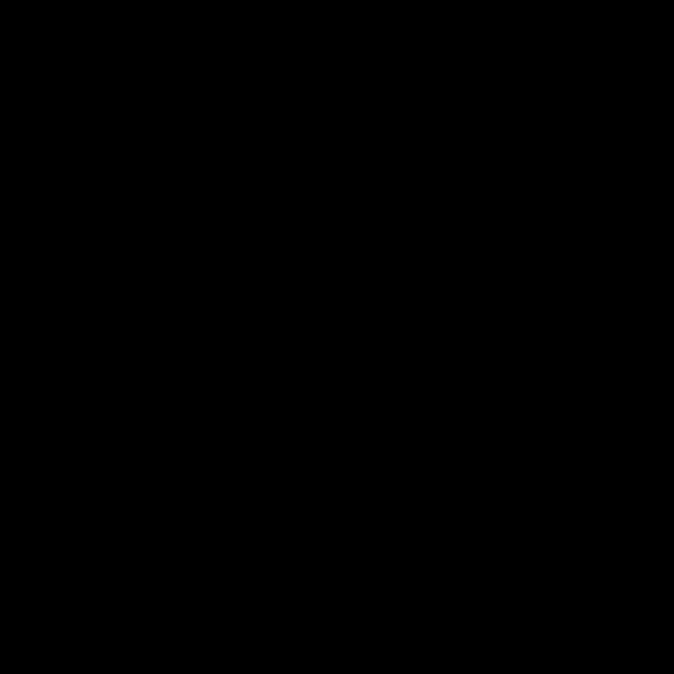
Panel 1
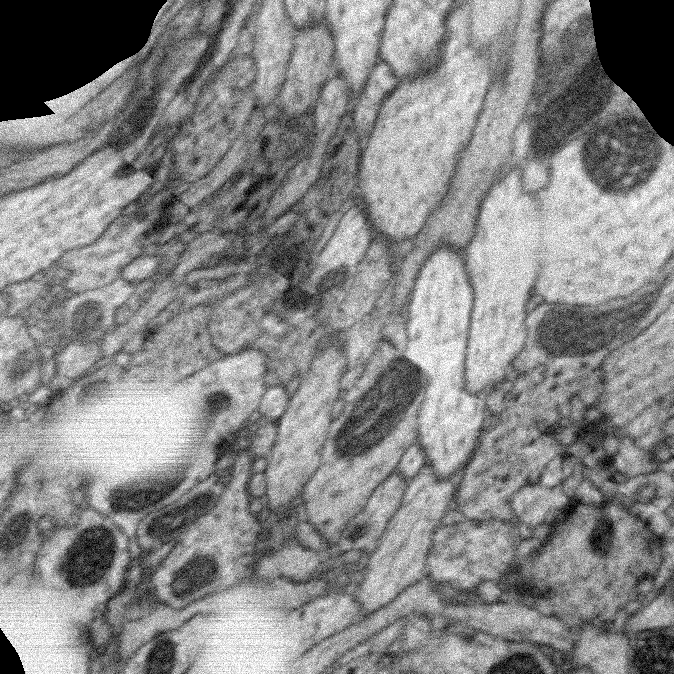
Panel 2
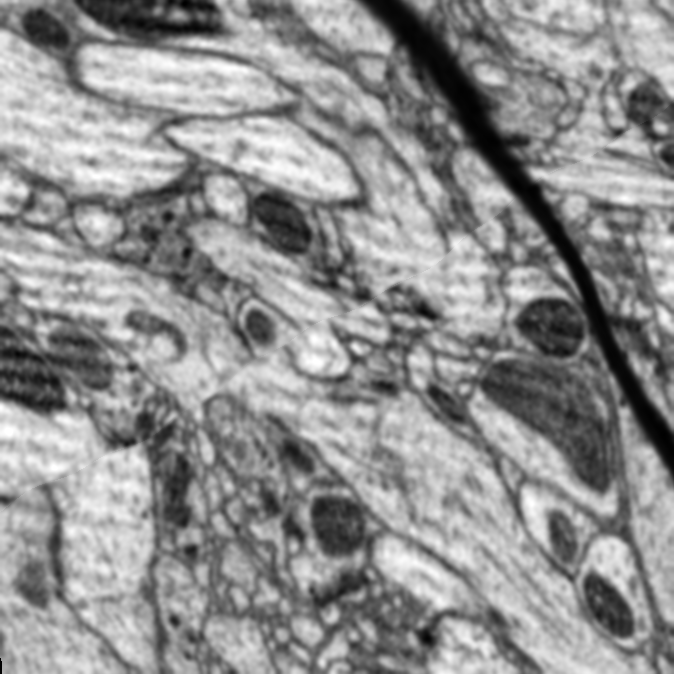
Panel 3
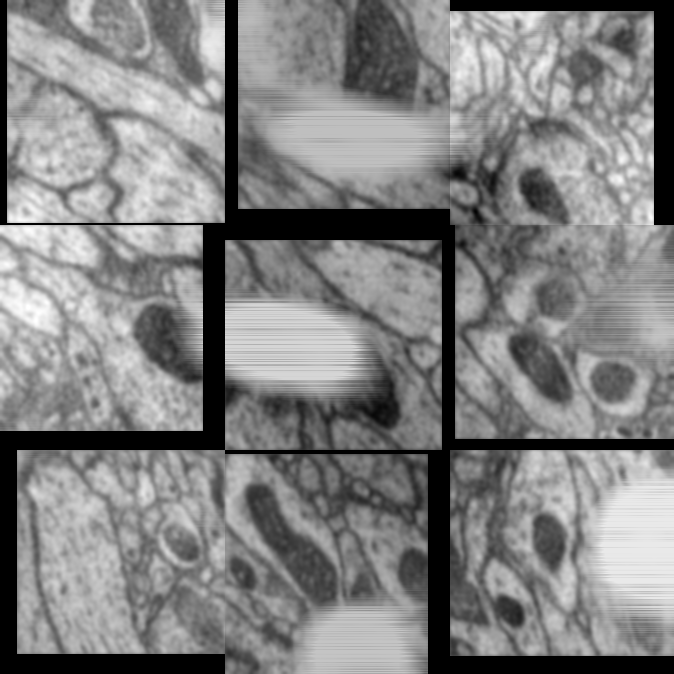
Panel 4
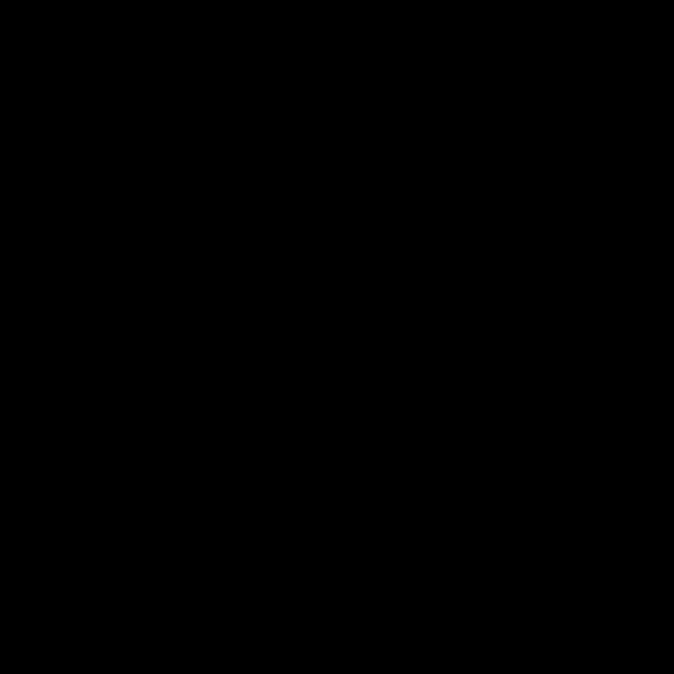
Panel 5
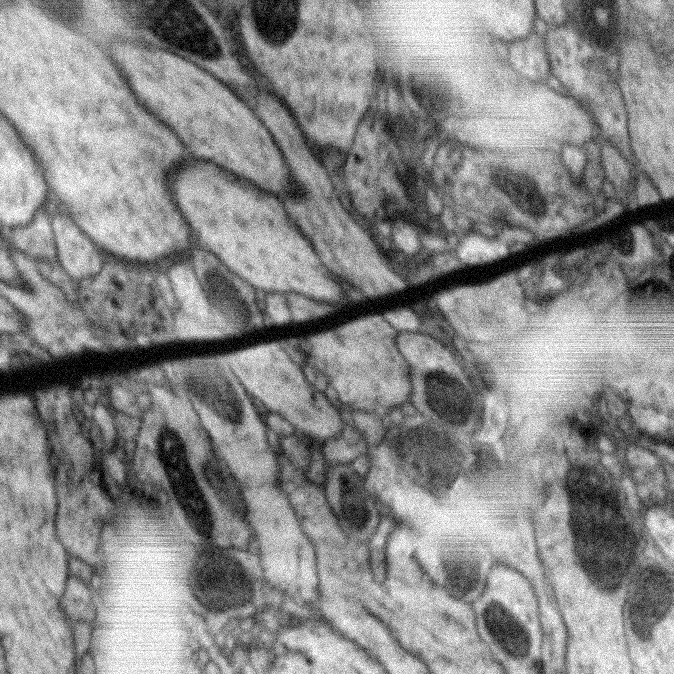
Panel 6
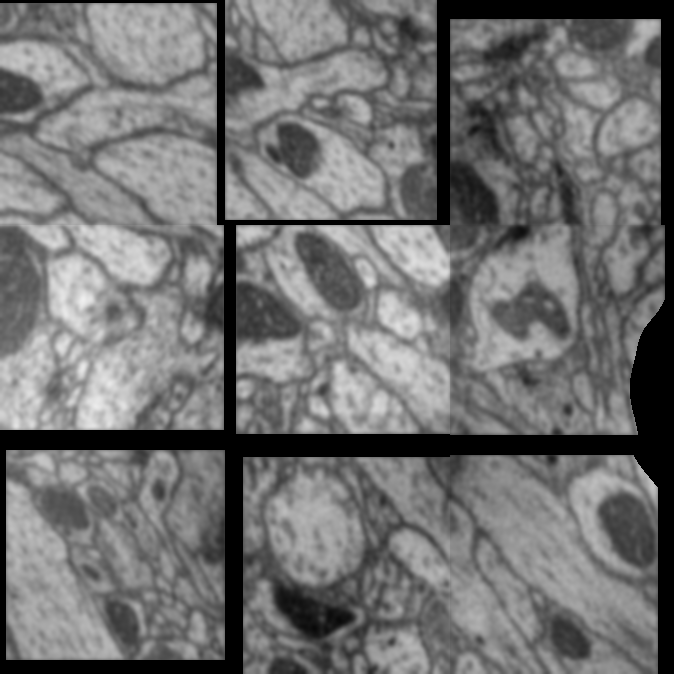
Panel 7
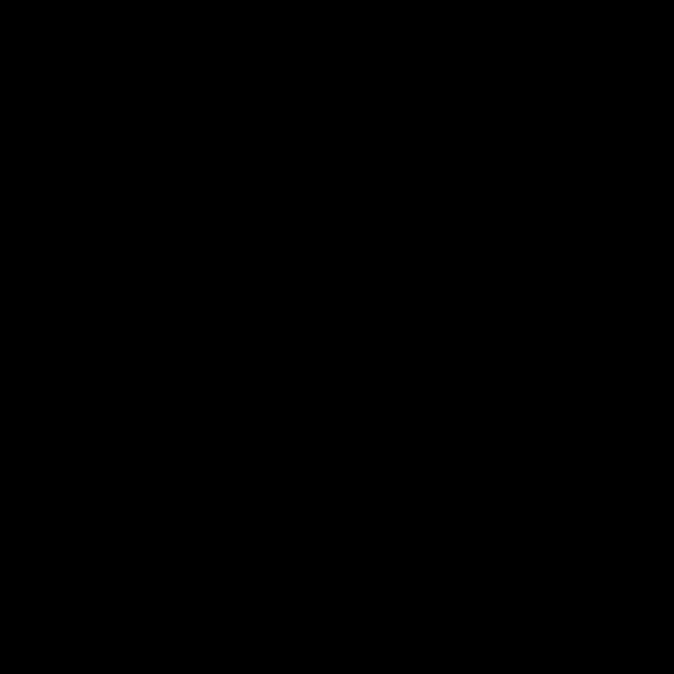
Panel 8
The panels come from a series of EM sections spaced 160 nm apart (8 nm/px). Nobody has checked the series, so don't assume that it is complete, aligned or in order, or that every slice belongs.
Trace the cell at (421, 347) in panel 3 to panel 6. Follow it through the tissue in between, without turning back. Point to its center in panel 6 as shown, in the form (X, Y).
(359, 517)

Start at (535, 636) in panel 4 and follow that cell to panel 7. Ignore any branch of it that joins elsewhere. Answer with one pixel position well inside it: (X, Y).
(421, 557)

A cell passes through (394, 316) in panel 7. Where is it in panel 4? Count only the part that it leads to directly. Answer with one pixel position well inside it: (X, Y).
(465, 369)

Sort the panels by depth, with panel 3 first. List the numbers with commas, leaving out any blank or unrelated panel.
3, 6, 2, 4, 7

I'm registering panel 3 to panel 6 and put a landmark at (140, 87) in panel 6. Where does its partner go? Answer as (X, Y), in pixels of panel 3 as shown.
(155, 90)

